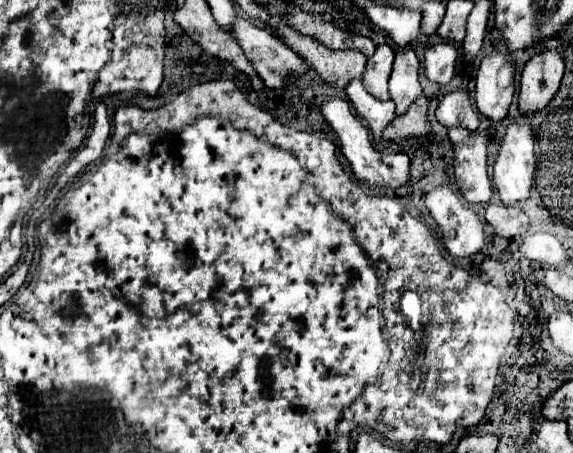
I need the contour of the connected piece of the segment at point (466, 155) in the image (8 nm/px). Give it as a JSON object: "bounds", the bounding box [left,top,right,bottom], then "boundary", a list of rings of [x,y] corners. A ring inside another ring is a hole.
{"bounds":[449,127,493,203],"boundary":[[[463,127],[449,129],[455,147],[455,181],[467,203],[491,201],[493,189],[487,175],[487,139]]]}

